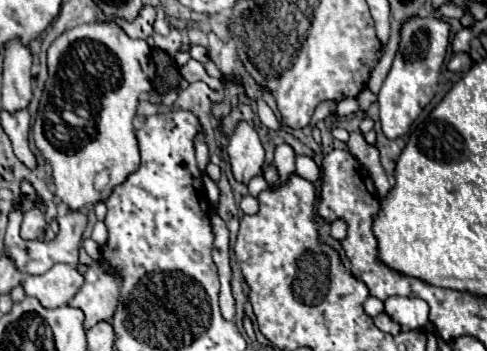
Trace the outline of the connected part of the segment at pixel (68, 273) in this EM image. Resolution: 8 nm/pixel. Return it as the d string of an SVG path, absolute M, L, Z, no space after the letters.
M54 264L48 272L38 276L28 276L24 280L26 294L38 298L42 306L56 308L68 304L80 286L84 284L84 276L70 264Z

